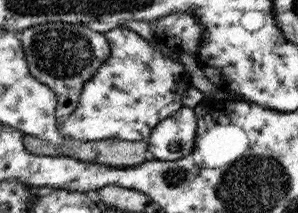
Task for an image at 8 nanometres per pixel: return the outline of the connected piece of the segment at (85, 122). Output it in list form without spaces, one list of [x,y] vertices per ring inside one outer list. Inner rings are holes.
[[[125,25],[103,35],[111,45],[111,58],[97,71],[96,79],[83,87],[84,99],[80,99],[76,115],[60,121],[59,130],[72,140],[148,140],[163,119],[184,107],[184,96],[191,87],[188,72],[181,62],[164,56]]]

